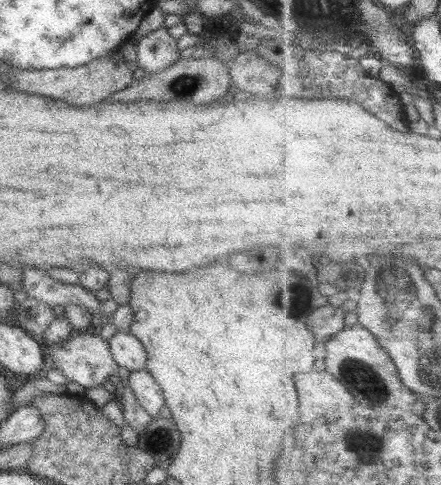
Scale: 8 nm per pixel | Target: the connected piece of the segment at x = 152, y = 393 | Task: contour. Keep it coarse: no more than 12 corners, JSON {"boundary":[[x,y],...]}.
{"boundary":[[147,369],[128,378],[138,404],[152,418],[165,400],[160,384]]}

